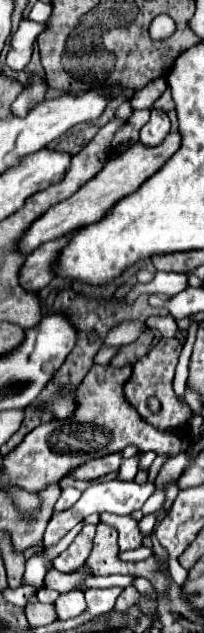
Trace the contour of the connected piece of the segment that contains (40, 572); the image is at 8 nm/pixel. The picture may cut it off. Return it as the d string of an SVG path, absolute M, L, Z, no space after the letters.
M82 523L78 527L74 527L68 535L64 535L56 545L50 545L42 551L38 551L36 555L32 555L28 561L26 561L26 571L24 571L24 577L22 577L22 585L32 585L36 589L42 589L44 587L44 577L46 577L46 565L52 563L52 559L62 553L68 543L72 543L72 539L78 535L78 531L82 529Z

